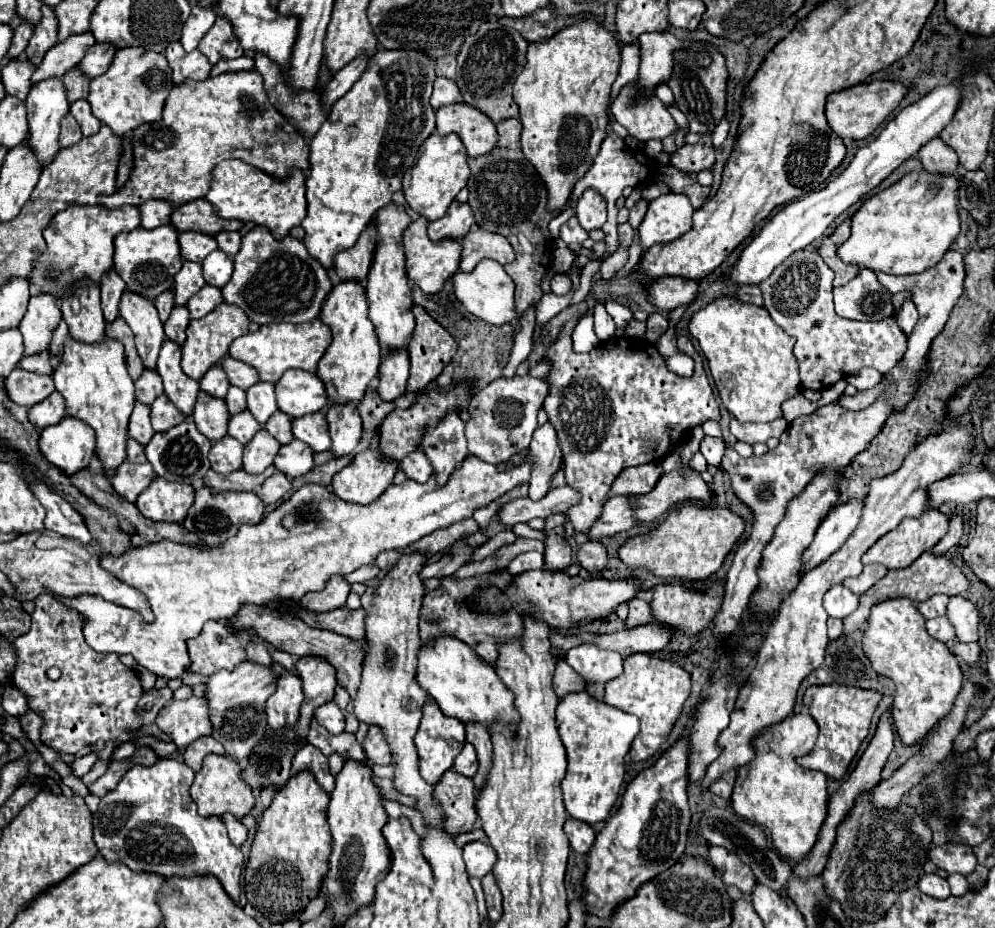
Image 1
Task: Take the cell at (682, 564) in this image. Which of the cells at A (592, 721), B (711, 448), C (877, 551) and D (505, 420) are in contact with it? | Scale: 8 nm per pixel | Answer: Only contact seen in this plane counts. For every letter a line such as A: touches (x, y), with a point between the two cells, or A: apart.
A: apart
B: apart
C: apart
D: apart

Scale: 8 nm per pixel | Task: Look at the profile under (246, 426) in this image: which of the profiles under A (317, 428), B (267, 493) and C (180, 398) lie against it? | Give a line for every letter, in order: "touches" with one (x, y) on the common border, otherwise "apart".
A: apart
B: apart
C: apart

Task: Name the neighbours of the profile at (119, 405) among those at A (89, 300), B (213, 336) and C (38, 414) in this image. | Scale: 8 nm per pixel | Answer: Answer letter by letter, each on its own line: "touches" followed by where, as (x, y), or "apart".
A: touches (84, 342)
B: apart
C: touches (63, 400)

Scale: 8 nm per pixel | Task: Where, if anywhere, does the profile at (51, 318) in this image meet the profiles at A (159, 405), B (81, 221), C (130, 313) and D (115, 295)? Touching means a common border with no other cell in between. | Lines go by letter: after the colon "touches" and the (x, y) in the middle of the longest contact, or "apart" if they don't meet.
A: apart
B: touches (46, 293)
C: apart
D: apart

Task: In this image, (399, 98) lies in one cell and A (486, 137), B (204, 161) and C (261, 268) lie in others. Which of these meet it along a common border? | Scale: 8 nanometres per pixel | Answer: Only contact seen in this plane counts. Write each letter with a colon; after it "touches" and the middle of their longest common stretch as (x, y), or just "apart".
A: touches (435, 120)
B: touches (308, 159)
C: touches (313, 255)

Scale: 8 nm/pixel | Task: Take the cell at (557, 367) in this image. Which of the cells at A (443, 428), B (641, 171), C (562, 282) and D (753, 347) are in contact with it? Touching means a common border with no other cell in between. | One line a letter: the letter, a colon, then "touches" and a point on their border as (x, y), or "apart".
A: apart
B: apart
C: apart
D: touches (716, 395)

